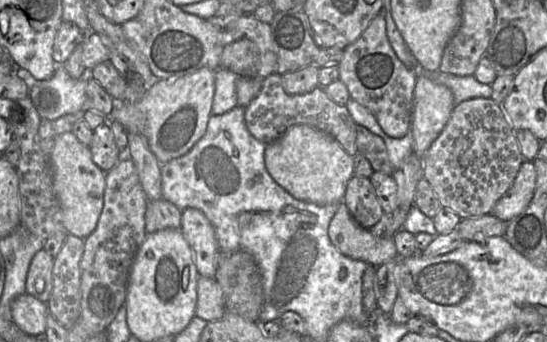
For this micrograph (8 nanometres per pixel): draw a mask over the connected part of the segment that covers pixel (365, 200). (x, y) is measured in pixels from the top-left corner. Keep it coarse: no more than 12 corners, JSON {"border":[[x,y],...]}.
{"border":[[353,176],[343,199],[365,230],[384,214],[369,178]]}

